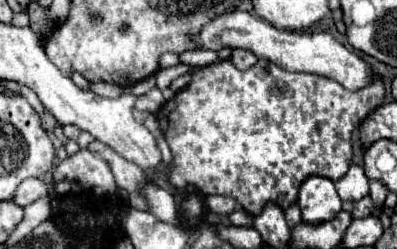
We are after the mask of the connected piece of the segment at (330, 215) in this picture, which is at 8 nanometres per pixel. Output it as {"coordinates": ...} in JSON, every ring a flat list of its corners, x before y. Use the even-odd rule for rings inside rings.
{"coordinates":[[311,176,299,188,297,200,305,224,323,224,333,220,341,212,341,198,327,178]]}

